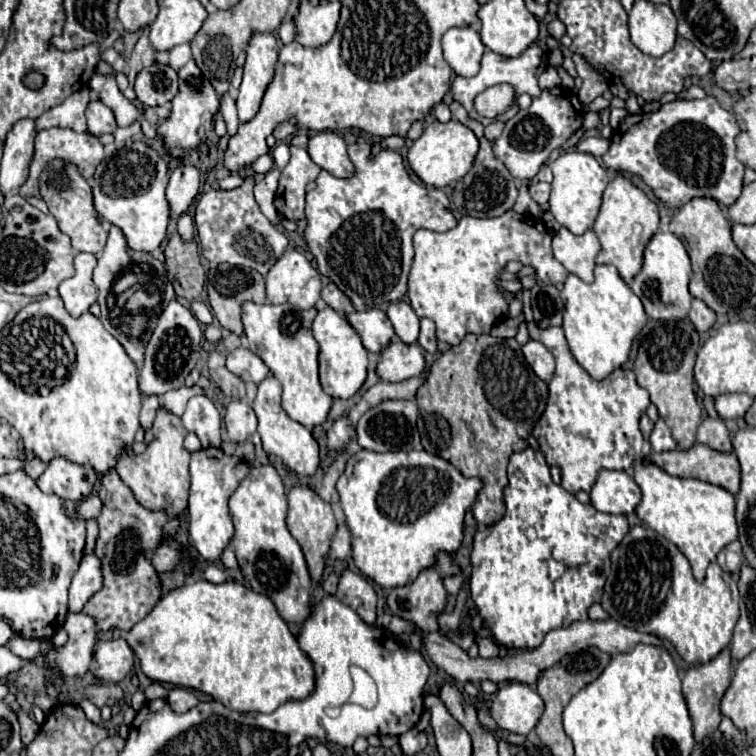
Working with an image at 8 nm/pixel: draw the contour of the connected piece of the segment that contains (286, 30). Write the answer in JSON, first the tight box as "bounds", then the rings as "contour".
{"bounds":[278,11,297,45],"contour":[[[297,11],[294,13],[293,17],[290,20],[284,21],[278,29],[279,38],[281,39],[282,43],[285,45],[294,41],[296,15]]]}

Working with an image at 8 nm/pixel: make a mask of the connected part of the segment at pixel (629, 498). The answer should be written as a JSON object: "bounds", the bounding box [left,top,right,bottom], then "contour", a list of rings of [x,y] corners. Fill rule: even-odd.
{"bounds":[592,470,640,514],"contour":[[[600,470],[592,490],[592,506],[608,514],[632,514],[640,502],[640,488],[634,478],[622,470]]]}

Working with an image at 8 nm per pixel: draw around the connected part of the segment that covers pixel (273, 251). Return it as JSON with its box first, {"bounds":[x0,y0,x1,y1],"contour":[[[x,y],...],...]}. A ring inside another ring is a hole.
{"bounds":[196,178,288,276],"contour":[[[246,178],[240,188],[234,190],[210,190],[206,192],[198,204],[196,204],[196,226],[198,226],[198,236],[200,236],[200,248],[202,256],[210,262],[216,264],[232,264],[232,266],[246,266],[258,270],[262,276],[268,274],[268,270],[274,266],[274,262],[282,256],[282,252],[288,246],[288,238],[268,222],[268,218],[260,212],[256,200],[254,200],[254,180]]]}

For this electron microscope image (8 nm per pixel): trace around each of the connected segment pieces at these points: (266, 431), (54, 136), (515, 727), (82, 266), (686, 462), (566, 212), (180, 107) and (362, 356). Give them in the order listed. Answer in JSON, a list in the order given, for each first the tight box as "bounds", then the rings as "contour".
[{"bounds":[254,374,320,478],"contour":[[[272,374],[258,384],[258,394],[254,398],[254,412],[258,416],[258,432],[262,436],[262,446],[268,454],[282,458],[284,464],[300,478],[308,478],[316,472],[320,464],[318,442],[310,434],[310,430],[306,430],[302,424],[288,418],[288,414],[280,406],[280,394],[282,394],[282,386]]]},{"bounds":[20,128,104,198],"contour":[[[50,128],[50,130],[42,130],[36,134],[36,144],[34,144],[34,158],[30,162],[30,174],[28,174],[28,180],[20,186],[20,196],[22,198],[28,198],[28,196],[36,196],[40,198],[40,184],[38,184],[38,178],[42,174],[42,170],[48,166],[50,160],[64,160],[64,162],[70,162],[74,164],[80,174],[90,180],[92,174],[94,174],[94,168],[100,164],[100,160],[104,158],[104,148],[102,144],[98,142],[98,138],[90,132],[74,132],[74,130],[64,130],[64,128]]]},{"bounds":[490,682,544,736],"contour":[[[524,682],[504,684],[490,706],[490,714],[502,730],[526,736],[540,720],[544,702],[534,688]]]},{"bounds":[58,254,98,318],"contour":[[[76,254],[76,258],[74,258],[76,274],[58,286],[60,298],[64,300],[64,308],[74,318],[88,312],[88,308],[98,298],[98,290],[92,282],[94,266],[96,266],[94,254]]]},{"bounds":[646,444,740,494],"contour":[[[694,444],[690,450],[670,450],[670,452],[660,452],[660,454],[650,454],[646,460],[654,462],[662,470],[666,470],[672,476],[680,478],[698,478],[714,486],[722,486],[730,494],[738,494],[740,490],[740,464],[734,452],[718,452],[712,450],[704,444]]]},{"bounds":[550,150,610,234],"contour":[[[568,150],[558,156],[558,160],[550,164],[550,170],[554,174],[550,192],[550,212],[572,234],[584,234],[588,228],[592,228],[602,204],[602,192],[610,182],[606,170],[592,154],[578,150]]]},{"bounds":[158,60,220,158],"contour":[[[190,60],[186,66],[182,66],[178,70],[178,74],[180,74],[180,90],[178,90],[176,98],[172,100],[170,118],[160,122],[158,132],[164,136],[164,146],[170,150],[170,156],[184,158],[186,150],[196,148],[204,140],[206,130],[214,122],[214,114],[220,106],[220,100],[218,100],[218,94],[212,88],[212,84],[202,76],[202,72],[200,72],[200,68],[196,66],[194,60]]]},{"bounds":[312,306,368,398],"contour":[[[330,306],[318,310],[312,324],[312,334],[320,344],[320,384],[324,392],[332,398],[352,398],[364,384],[368,366],[368,354],[360,336],[350,326],[348,318]]]}]

